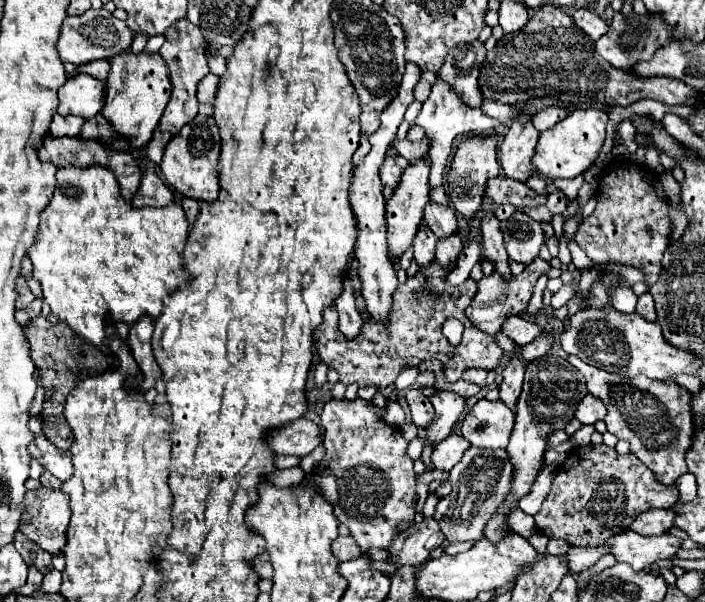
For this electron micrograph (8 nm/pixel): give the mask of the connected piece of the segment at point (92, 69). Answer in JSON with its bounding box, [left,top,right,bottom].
[78,60,110,80]

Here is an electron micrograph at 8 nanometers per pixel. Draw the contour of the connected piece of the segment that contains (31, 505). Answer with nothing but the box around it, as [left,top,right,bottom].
[20,490,70,554]

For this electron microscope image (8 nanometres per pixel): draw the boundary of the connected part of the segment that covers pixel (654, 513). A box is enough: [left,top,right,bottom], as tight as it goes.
[630,508,674,536]

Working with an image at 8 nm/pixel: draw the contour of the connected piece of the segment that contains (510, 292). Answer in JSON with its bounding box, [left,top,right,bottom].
[466,256,560,334]

